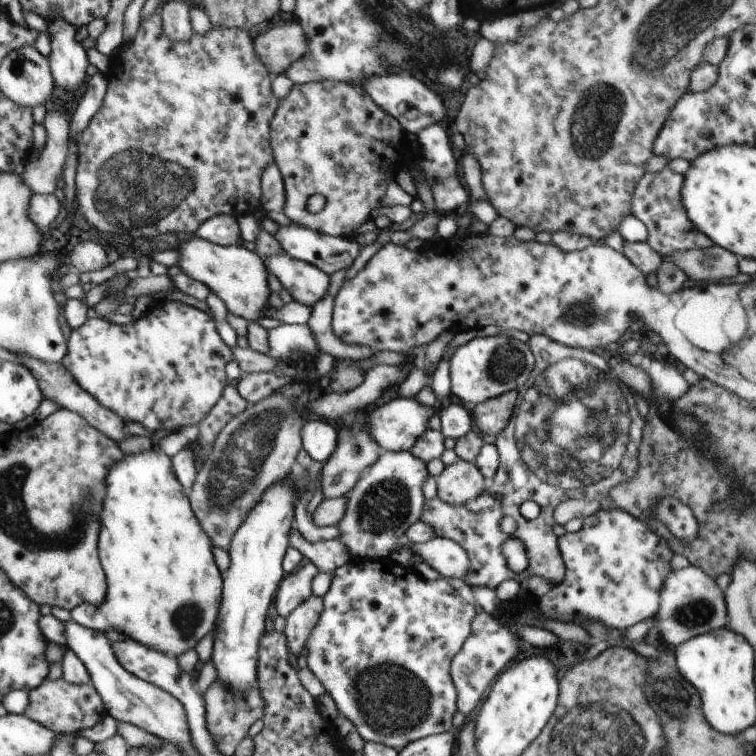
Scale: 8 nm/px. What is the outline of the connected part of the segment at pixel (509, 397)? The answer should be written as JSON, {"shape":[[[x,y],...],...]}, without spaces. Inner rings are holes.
{"shape":[[[518,390],[508,391],[486,402],[477,404],[473,409],[473,424],[481,435],[502,432],[513,416],[516,408]]]}

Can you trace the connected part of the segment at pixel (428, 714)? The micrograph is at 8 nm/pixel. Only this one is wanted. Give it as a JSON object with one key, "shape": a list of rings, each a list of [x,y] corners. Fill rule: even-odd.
{"shape":[[[352,558],[352,562],[340,566],[332,571],[332,584],[326,596],[321,597],[324,602],[324,610],[320,614],[318,624],[310,632],[310,638],[306,642],[306,664],[314,672],[314,676],[322,682],[322,686],[336,703],[338,710],[348,718],[365,742],[375,742],[395,748],[398,752],[404,750],[411,742],[416,742],[428,735],[451,732],[454,715],[457,712],[458,692],[452,676],[450,667],[454,656],[460,652],[464,641],[470,636],[471,626],[476,615],[475,594],[473,588],[462,579],[440,577],[440,580],[426,580],[418,572],[406,570],[402,576],[394,576],[384,564],[382,559]]]}

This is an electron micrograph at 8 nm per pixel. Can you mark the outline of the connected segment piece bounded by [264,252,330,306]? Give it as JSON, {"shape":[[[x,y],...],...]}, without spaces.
{"shape":[[[286,252],[264,261],[267,270],[280,280],[293,300],[304,306],[314,306],[330,288],[330,275],[313,264],[292,258]]]}

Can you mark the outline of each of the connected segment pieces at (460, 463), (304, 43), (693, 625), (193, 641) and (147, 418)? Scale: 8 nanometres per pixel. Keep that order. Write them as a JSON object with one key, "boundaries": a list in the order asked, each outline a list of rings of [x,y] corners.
{"boundaries":[[[[462,459],[445,466],[435,479],[437,497],[451,505],[466,504],[478,498],[488,488],[488,481],[482,476],[475,462]]],[[[293,20],[282,26],[274,26],[268,32],[255,33],[254,50],[270,74],[284,75],[286,65],[298,60],[301,55],[309,51],[308,33],[303,25]]],[[[688,566],[670,571],[660,590],[660,608],[655,616],[660,645],[672,651],[676,646],[706,632],[726,626],[725,598],[715,579],[701,568]]],[[[153,448],[140,454],[125,454],[120,462],[108,470],[101,535],[98,536],[107,594],[100,606],[81,604],[71,609],[72,621],[103,633],[118,630],[146,648],[174,658],[196,648],[196,644],[214,628],[222,604],[223,574],[214,561],[212,538],[200,526],[182,489],[171,457]]],[[[170,301],[170,314],[163,310],[161,303],[154,304],[150,310],[148,310],[144,316],[134,319],[133,322],[129,324],[112,324],[104,318],[86,318],[82,326],[76,328],[76,330],[71,330],[70,340],[69,340],[69,354],[61,360],[64,368],[68,370],[69,374],[74,376],[74,380],[80,384],[82,390],[90,393],[90,396],[94,397],[102,406],[116,412],[118,416],[121,416],[123,420],[127,422],[138,422],[142,424],[146,430],[150,433],[156,432],[156,430],[167,430],[168,432],[177,431],[182,428],[182,426],[192,426],[194,424],[199,424],[202,419],[210,412],[210,409],[220,400],[224,388],[226,385],[230,384],[224,368],[228,362],[233,360],[233,350],[225,344],[216,330],[216,325],[214,319],[206,312],[199,310],[191,305],[184,304],[172,304]]]]}

